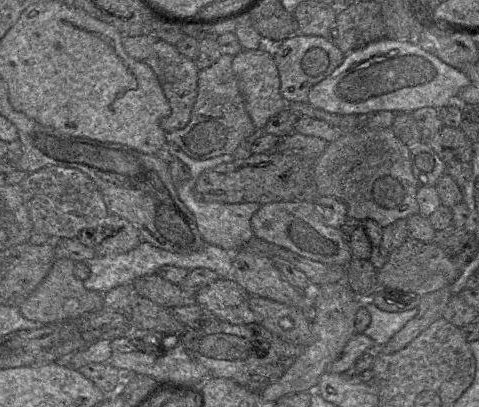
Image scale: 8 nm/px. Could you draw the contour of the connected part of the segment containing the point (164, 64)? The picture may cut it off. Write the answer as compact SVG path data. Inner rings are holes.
M153 33L124 37L123 47L131 57L147 63L157 75L171 107L170 115L160 121L161 128L166 132L184 128L190 120L197 96L199 69L194 60L183 55L175 44L170 44Z

